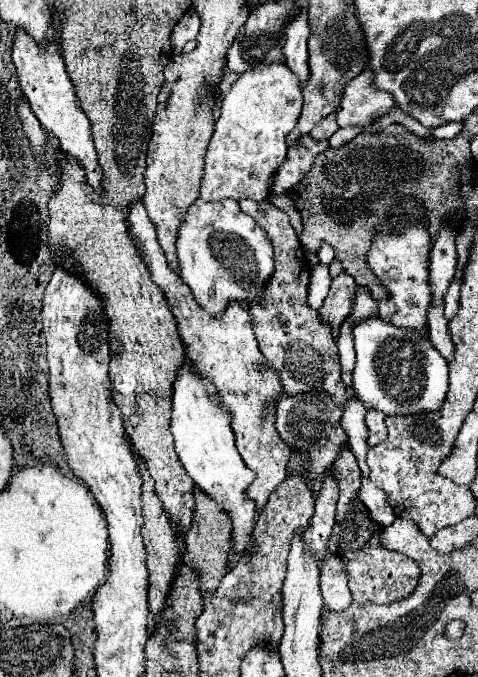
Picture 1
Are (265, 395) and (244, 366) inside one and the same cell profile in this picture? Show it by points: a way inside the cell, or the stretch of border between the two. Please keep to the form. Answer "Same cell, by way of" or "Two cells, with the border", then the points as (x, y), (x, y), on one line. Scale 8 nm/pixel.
Same cell, by way of (252, 382)

